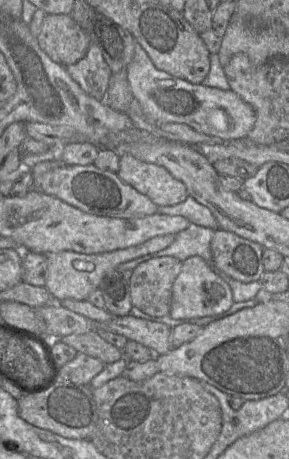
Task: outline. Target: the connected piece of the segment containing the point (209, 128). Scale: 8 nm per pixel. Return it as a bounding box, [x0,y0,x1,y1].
[127,41,256,140]

